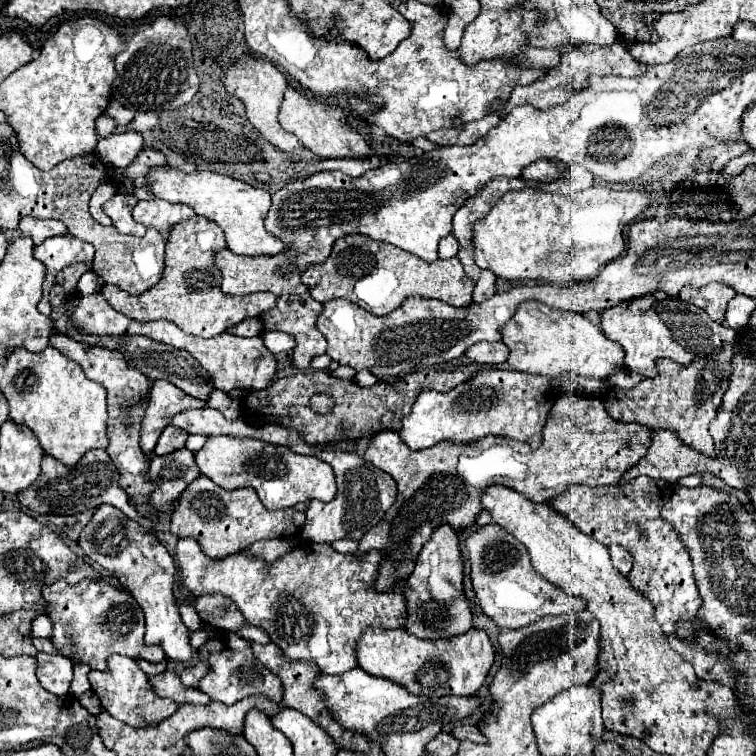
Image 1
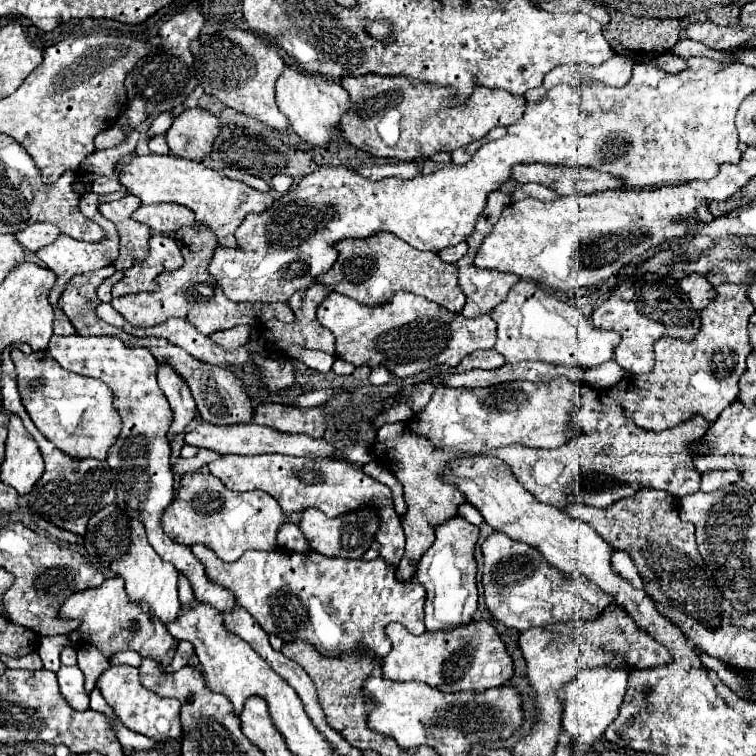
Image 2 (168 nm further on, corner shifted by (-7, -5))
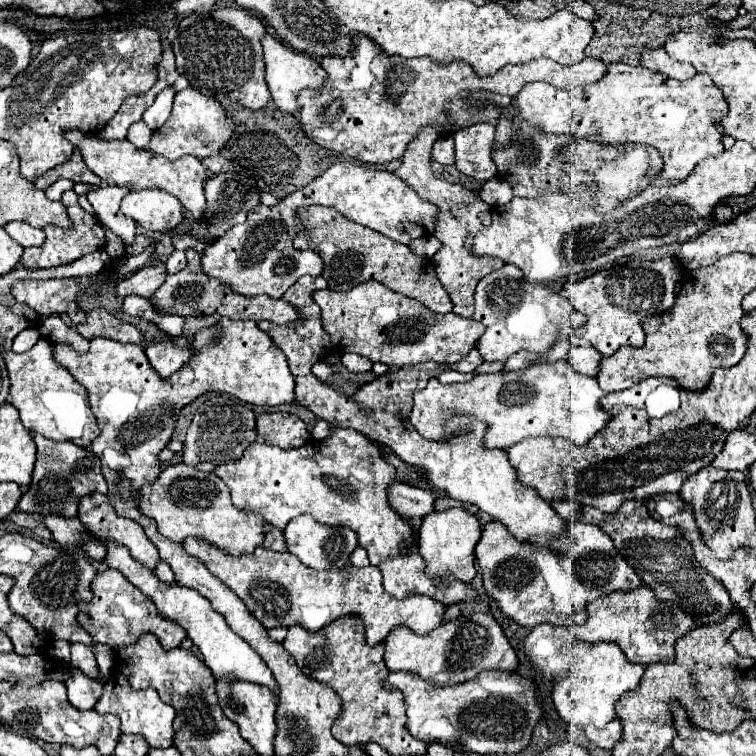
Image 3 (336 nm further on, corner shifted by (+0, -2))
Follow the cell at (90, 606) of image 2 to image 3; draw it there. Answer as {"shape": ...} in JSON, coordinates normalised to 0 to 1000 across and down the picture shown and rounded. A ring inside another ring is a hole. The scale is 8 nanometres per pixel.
{"shape":[[[148,751],[132,757],[124,765],[122,783],[124,783],[124,791],[122,791],[122,796],[116,796],[116,810],[106,812],[103,823],[124,844],[124,849],[143,852],[146,857],[161,857],[161,854],[175,852],[183,841],[188,841],[188,836],[190,839],[201,836],[209,841],[212,852],[220,860],[225,860],[225,857],[238,854],[238,849],[246,844],[246,833],[241,828],[235,828],[233,823],[209,812],[201,794],[196,788],[190,788],[180,775],[175,775],[167,762],[161,762],[159,757],[153,757]]]}

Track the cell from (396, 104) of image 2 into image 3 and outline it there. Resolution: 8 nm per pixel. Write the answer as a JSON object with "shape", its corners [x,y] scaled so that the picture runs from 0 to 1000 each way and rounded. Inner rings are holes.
{"shape":[[[474,45],[471,50],[466,50],[466,71],[458,71],[455,77],[434,74],[423,79],[423,85],[434,95],[434,106],[429,108],[429,114],[423,114],[423,119],[397,122],[397,130],[394,130],[397,172],[402,172],[402,177],[407,177],[426,196],[444,198],[450,204],[466,206],[476,214],[489,214],[489,217],[511,217],[511,214],[532,209],[540,188],[553,177],[556,167],[590,164],[593,153],[587,151],[587,140],[590,135],[595,135],[595,130],[611,122],[643,119],[643,122],[683,127],[688,116],[698,108],[725,108],[735,116],[757,119],[762,114],[786,111],[802,98],[802,87],[788,77],[772,77],[770,82],[757,85],[757,87],[743,87],[725,77],[709,77],[709,82],[696,82],[693,87],[667,87],[667,93],[659,93],[656,98],[646,103],[635,103],[616,82],[608,82],[608,79],[587,85],[587,82],[571,82],[571,77],[529,77],[529,74],[508,71],[503,61],[481,50],[481,45]]]}

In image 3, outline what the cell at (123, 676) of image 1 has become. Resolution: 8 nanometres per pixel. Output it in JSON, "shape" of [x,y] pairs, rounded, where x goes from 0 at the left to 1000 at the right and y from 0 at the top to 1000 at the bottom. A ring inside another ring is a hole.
{"shape":[[[148,892],[143,902],[138,905],[138,918],[132,921],[127,939],[132,944],[153,944],[161,952],[161,968],[164,971],[185,971],[193,976],[193,981],[201,989],[225,989],[230,966],[228,966],[228,952],[230,952],[230,937],[217,931],[206,913],[177,913],[169,905],[169,897],[164,892]]]}

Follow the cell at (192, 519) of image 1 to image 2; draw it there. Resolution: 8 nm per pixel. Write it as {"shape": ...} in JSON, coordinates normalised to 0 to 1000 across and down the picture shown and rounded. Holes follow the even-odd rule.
{"shape":[[[250,626],[239,631],[237,655],[216,679],[216,700],[224,710],[250,724],[269,718],[271,724],[279,724],[298,745],[313,742],[329,726],[361,729],[366,724],[366,702],[372,694],[377,694],[377,679],[353,652],[308,652],[279,626]]]}

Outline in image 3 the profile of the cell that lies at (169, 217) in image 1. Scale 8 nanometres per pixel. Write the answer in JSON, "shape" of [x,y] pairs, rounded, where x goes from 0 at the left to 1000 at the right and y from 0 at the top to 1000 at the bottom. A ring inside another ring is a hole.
{"shape":[[[183,251],[167,257],[161,280],[198,307],[230,304],[241,294],[241,270],[217,251]]]}

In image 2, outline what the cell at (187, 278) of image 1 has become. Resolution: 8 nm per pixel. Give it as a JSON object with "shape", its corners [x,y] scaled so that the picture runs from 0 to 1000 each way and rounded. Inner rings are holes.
{"shape":[[[253,295],[245,298],[242,303],[231,306],[231,321],[237,324],[242,335],[242,353],[231,358],[213,361],[208,366],[208,385],[200,388],[181,388],[181,390],[163,390],[163,393],[149,393],[147,403],[176,430],[176,433],[205,433],[221,422],[245,422],[263,440],[269,443],[282,443],[287,438],[306,435],[311,430],[337,430],[345,433],[356,422],[366,419],[377,427],[388,425],[388,411],[382,409],[380,401],[308,401],[303,398],[295,385],[290,382],[290,374],[284,366],[276,364],[276,345],[290,327],[287,313],[282,311],[282,303],[276,298],[263,298]]]}

